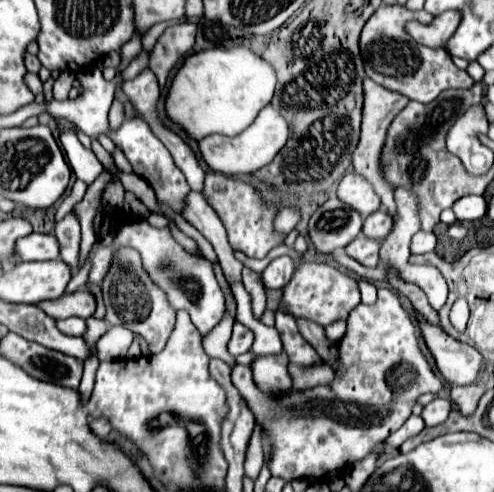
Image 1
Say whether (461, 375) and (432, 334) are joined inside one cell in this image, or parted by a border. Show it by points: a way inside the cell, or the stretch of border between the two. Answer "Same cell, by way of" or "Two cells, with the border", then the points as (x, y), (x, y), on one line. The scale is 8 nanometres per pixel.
Same cell, by way of (445, 357)

